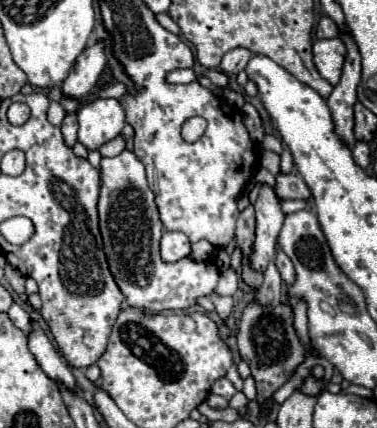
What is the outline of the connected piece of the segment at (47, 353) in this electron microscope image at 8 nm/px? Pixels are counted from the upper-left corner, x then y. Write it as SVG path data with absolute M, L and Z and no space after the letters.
M33 322L33 332L29 334L29 348L33 352L33 356L37 358L39 366L45 370L45 374L53 380L63 382L67 388L77 390L77 382L69 370L69 366L63 362L63 358L55 352L55 348L51 346L45 330Z

